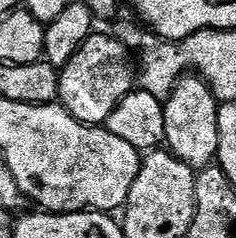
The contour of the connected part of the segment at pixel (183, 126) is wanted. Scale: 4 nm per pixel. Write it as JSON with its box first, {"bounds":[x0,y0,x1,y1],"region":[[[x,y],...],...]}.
{"bounds":[163,74,220,170],"region":[[[185,74],[176,81],[172,93],[163,101],[167,151],[174,153],[194,170],[211,168],[218,154],[218,110],[220,104],[210,86],[201,76]]]}

